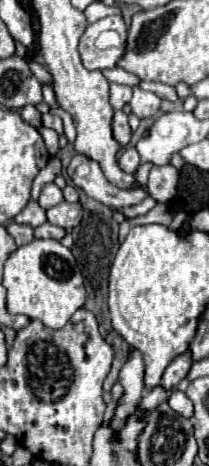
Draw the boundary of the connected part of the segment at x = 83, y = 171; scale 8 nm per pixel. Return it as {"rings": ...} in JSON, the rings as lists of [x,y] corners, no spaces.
{"rings":[[[76,154],[68,166],[68,176],[74,182],[74,186],[82,188],[90,198],[110,206],[110,208],[120,208],[122,206],[134,206],[138,202],[142,202],[142,198],[146,196],[146,192],[142,188],[136,190],[122,190],[116,188],[114,184],[110,184],[98,162],[94,162],[92,158],[86,158],[84,154]]]}

